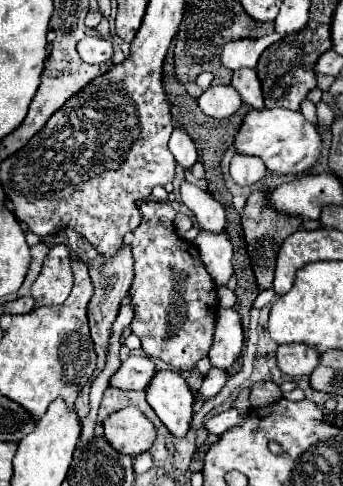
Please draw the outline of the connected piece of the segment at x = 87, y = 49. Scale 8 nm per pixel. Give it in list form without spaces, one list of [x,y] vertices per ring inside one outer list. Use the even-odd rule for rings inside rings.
[[[83,38],[79,42],[77,50],[79,50],[79,56],[83,58],[83,62],[87,62],[87,64],[105,64],[113,56],[111,42],[103,40],[103,38]]]

